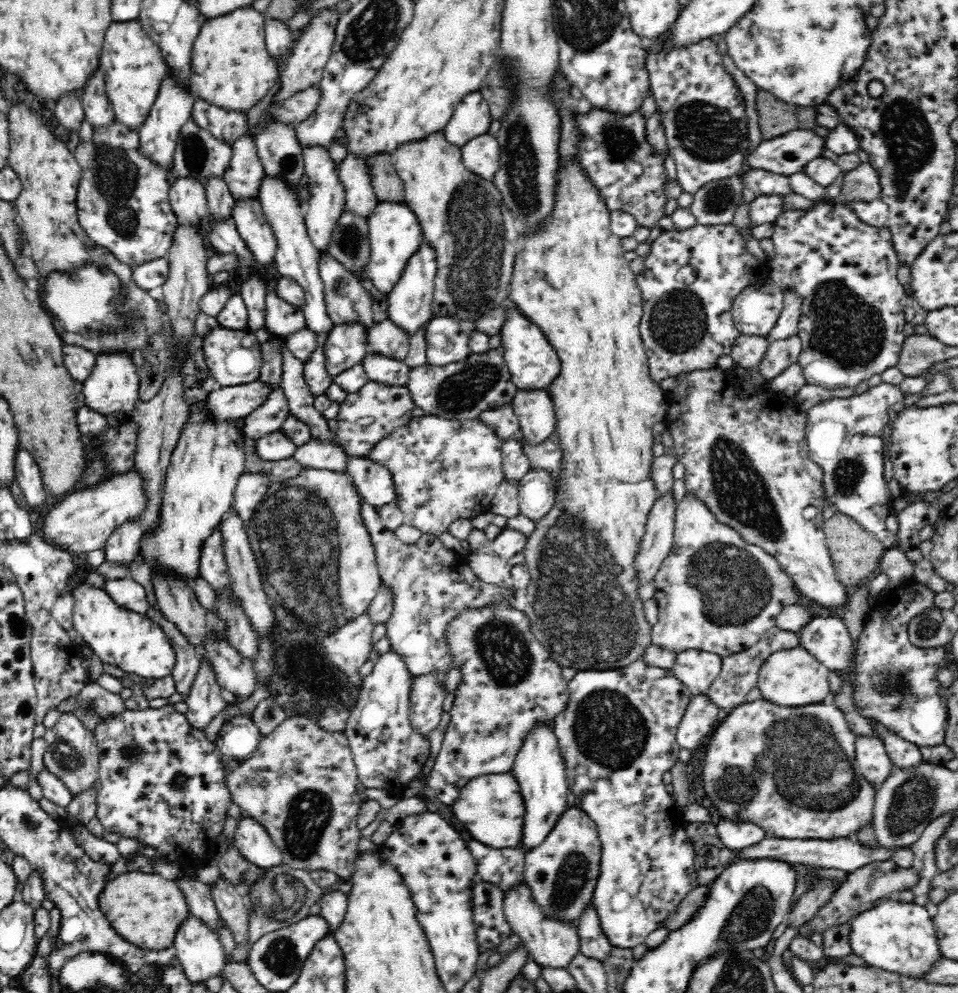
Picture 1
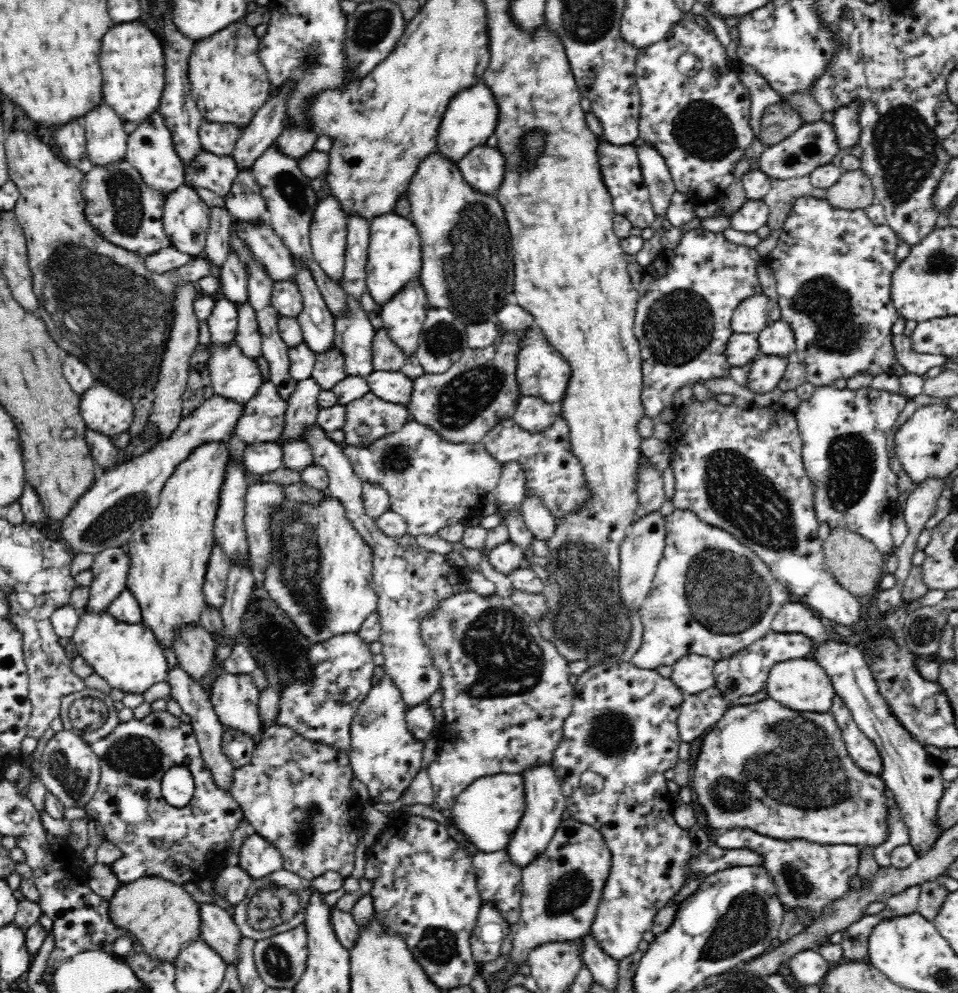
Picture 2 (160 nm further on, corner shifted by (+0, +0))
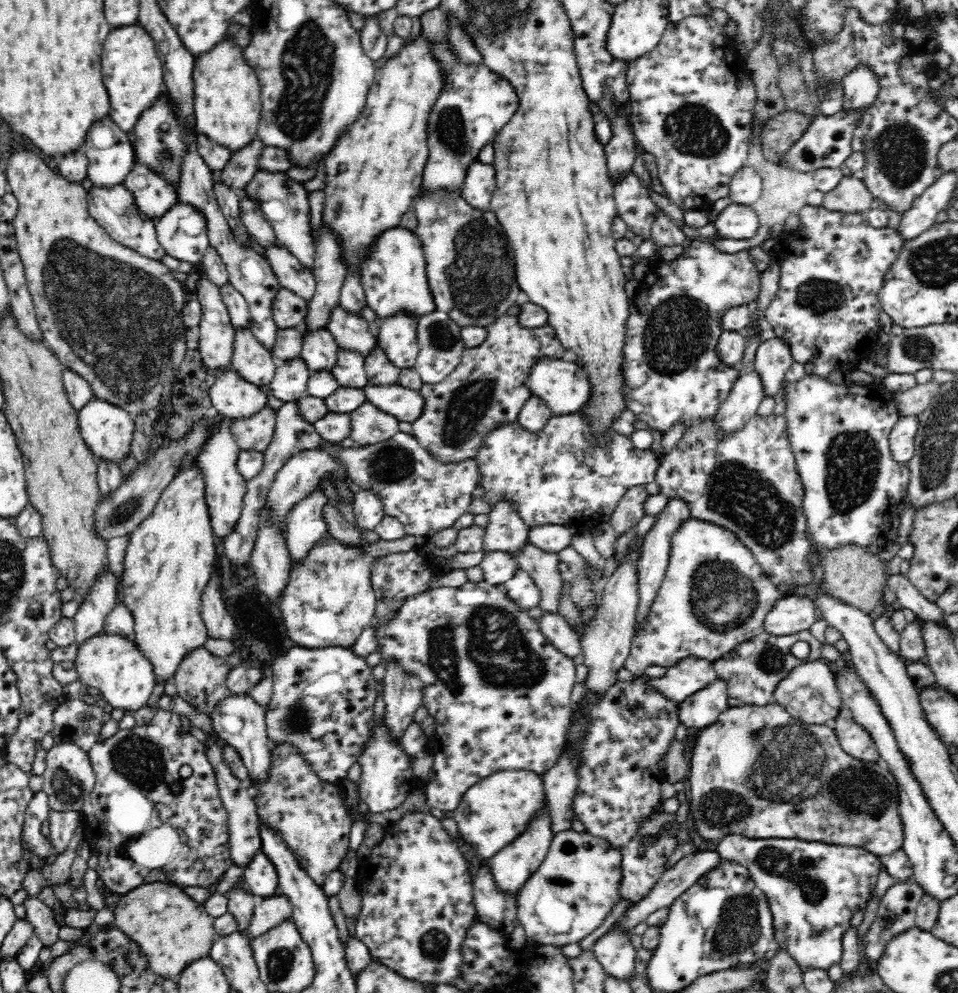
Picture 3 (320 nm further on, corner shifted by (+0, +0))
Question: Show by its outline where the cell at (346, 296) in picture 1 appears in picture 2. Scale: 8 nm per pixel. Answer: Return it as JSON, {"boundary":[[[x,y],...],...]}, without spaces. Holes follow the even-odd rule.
{"boundary":[[[350,297],[347,313],[335,319],[334,347],[344,355],[346,376],[366,378],[372,370],[374,328],[360,308],[360,301]]]}

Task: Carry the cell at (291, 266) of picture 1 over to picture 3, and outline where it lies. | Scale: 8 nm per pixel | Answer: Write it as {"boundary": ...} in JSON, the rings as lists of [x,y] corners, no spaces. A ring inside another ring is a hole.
{"boundary":[[[320,329],[303,336],[301,359],[304,360],[311,374],[330,371],[336,366],[339,346],[328,329]]]}

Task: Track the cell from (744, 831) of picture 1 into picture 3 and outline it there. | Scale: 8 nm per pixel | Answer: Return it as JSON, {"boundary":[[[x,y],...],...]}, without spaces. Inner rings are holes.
{"boundary":[[[728,835],[719,842],[718,854],[748,869],[752,882],[767,898],[774,927],[774,949],[776,953],[786,951],[802,974],[808,969],[828,971],[842,958],[842,939],[850,928],[850,919],[857,910],[865,911],[868,902],[874,898],[878,875],[883,867],[879,856],[860,847],[807,840],[751,839],[744,836]]]}

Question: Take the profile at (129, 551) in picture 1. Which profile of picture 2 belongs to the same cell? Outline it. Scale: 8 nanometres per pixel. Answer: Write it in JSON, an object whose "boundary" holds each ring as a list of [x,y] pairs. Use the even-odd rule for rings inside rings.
{"boundary":[[[124,547],[106,549],[94,555],[90,568],[92,582],[83,609],[86,613],[108,612],[110,603],[125,589],[130,570],[128,562]]]}

